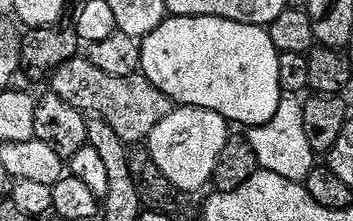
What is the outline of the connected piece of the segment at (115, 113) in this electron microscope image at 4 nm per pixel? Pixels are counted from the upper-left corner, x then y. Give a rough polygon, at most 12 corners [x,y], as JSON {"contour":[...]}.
{"contour":[[87,56],[50,75],[50,93],[146,143],[173,109],[142,72],[111,76]]}

